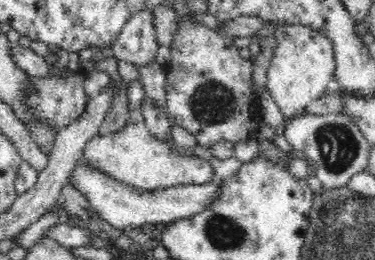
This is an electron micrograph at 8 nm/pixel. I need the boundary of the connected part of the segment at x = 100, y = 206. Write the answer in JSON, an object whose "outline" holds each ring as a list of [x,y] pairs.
{"outline":[[[85,157],[76,164],[68,183],[85,197],[88,205],[93,207],[94,212],[97,212],[103,221],[123,230],[139,227],[143,223],[171,224],[183,217],[199,214],[212,205],[216,192],[220,191],[217,184],[213,182],[201,185],[176,185],[154,191],[134,188],[121,181],[113,180],[111,176],[93,168]]]}

